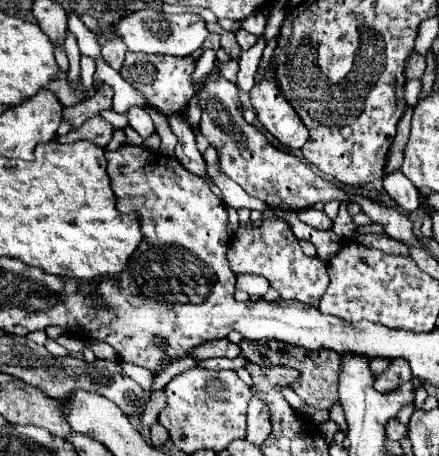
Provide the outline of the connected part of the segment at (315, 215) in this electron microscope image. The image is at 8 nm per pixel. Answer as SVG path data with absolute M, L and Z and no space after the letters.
M311 208L311 212L299 212L297 216L301 222L305 222L317 230L331 230L331 226L333 226L333 222L327 218L327 214L319 212L315 208Z

